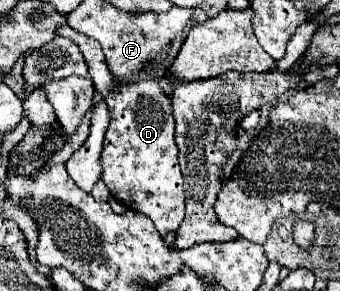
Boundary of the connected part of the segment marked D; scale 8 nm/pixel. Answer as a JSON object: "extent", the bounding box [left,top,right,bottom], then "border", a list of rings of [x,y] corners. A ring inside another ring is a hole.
{"extent":[56,25,186,235],"border":[[[60,25],[56,33],[78,43],[90,67],[94,89],[102,95],[110,109],[110,125],[102,151],[102,181],[108,185],[110,193],[128,209],[148,215],[160,235],[178,229],[184,219],[186,195],[178,165],[178,147],[174,143],[174,119],[170,115],[168,95],[160,89],[156,79],[136,81],[118,89],[120,83],[110,75],[102,49],[94,39],[78,31],[70,31],[66,25]]]}

